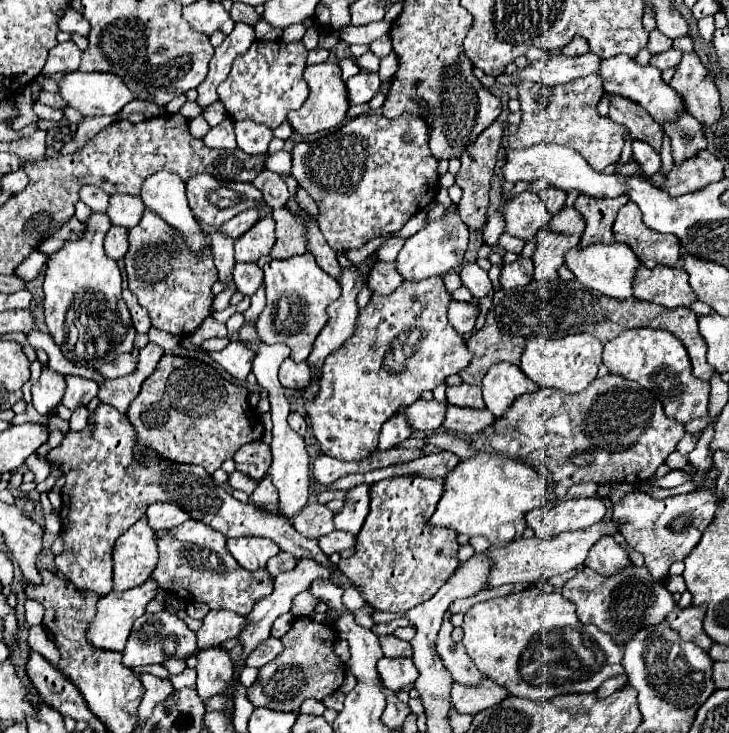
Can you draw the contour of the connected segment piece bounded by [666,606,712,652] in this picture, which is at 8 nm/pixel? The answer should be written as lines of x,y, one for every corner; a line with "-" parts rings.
688,606
688,608
674,608
668,616
666,622
680,634
682,640
690,640
698,644
704,652
710,650
712,640
704,634
702,620
704,620
706,606

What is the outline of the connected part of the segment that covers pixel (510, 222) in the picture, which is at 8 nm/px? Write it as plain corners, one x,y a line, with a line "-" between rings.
522,192
514,196
502,208
502,212
506,220
506,232
520,240
530,240
552,218
552,214
546,210
546,204
536,192

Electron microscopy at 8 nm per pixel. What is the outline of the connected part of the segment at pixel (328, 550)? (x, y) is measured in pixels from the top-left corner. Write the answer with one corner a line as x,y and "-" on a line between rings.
334,530
326,536
322,536
318,540
322,552
326,556
334,554
334,552
342,552
342,550
348,550
348,548
354,548
356,546
356,536
350,534
350,532
340,532
340,530

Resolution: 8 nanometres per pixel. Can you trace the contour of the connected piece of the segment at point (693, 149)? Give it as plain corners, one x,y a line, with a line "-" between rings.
682,110
682,114
678,114
674,122
666,122
666,126
662,128
664,128
666,138
670,140
676,166
694,158
700,150
706,148
702,124
696,122
686,110

